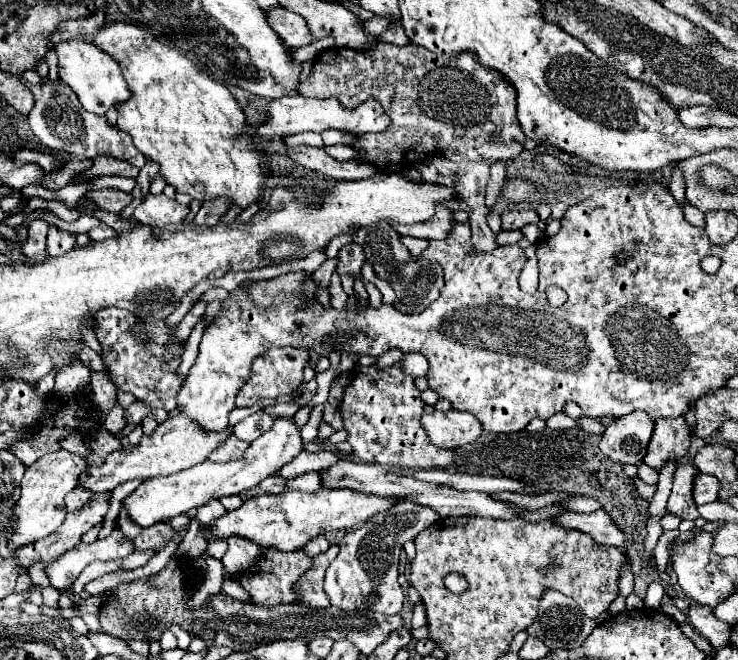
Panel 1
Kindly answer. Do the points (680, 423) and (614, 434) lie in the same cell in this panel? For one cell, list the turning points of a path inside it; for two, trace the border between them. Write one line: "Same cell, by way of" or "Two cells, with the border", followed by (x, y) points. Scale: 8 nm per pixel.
Two cells, with the border (644, 461), (644, 458), (647, 454), (647, 447), (650, 443), (654, 431), (655, 421)

